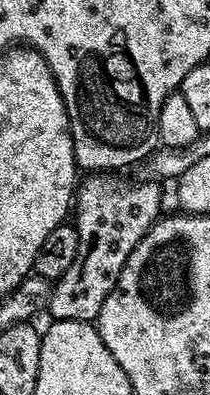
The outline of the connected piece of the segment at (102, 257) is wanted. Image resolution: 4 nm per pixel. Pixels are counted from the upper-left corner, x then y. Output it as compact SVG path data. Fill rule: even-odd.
M90 172L77 187L72 199L72 224L78 233L76 260L51 285L48 310L53 321L93 323L100 308L104 308L104 300L116 288L128 256L163 213L162 190L157 181L129 182L118 177L122 176L114 172Z

